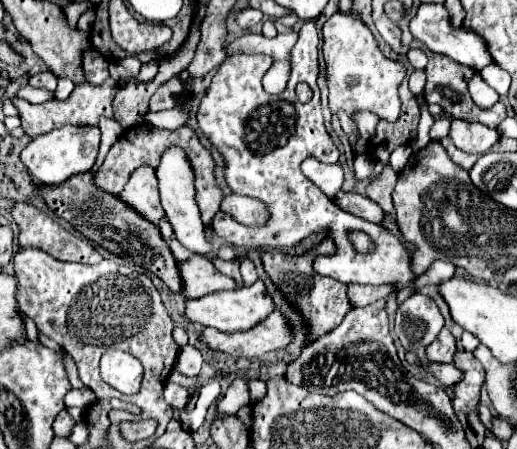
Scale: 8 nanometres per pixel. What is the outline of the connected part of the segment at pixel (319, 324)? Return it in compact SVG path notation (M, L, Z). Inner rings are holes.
M326 236L318 246L314 246L310 252L298 256L298 260L294 262L282 262L282 268L280 268L280 276L270 276L270 280L274 282L274 286L282 292L282 296L302 314L302 320L304 324L308 326L308 332L310 332L310 342L324 336L326 332L334 330L342 320L344 316L352 310L352 304L346 296L346 284L338 282L338 280L332 280L332 278L324 278L324 276L318 276L312 268L312 262L316 256L320 254L334 254L336 252L336 244L330 236Z

